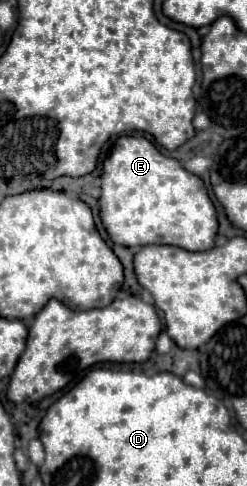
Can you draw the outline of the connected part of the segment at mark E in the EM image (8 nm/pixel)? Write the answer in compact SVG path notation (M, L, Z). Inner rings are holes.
M123 135L113 143L113 149L103 163L99 205L101 205L101 219L107 227L107 233L119 245L125 245L125 247L175 245L187 251L205 251L215 245L219 221L217 221L217 211L213 201L209 199L205 183L201 181L201 177L189 173L177 159L163 155L145 137Z

